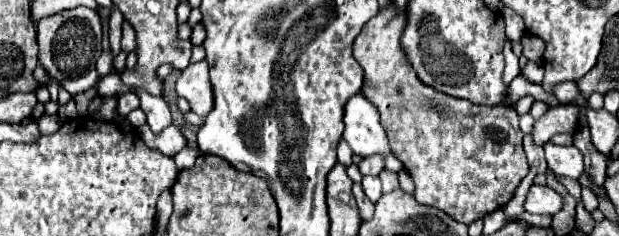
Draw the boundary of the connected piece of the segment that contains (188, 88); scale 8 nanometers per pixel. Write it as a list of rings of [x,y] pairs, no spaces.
[[[206,60],[190,63],[181,72],[176,82],[176,92],[190,102],[190,108],[196,114],[206,116],[208,110],[212,110],[212,86]]]

